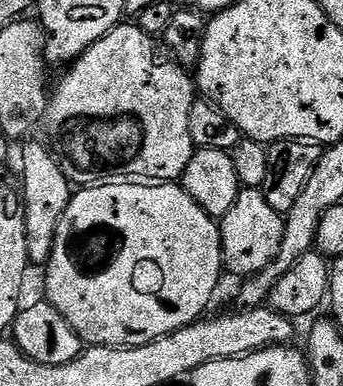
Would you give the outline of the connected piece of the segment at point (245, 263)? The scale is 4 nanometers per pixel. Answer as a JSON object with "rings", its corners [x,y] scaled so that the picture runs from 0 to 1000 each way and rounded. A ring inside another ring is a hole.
{"rings":[[[708,487],[679,544],[636,573],[650,640],[650,692],[694,720],[717,720],[773,699],[819,648],[828,562],[784,534],[776,505],[749,487]]]}

